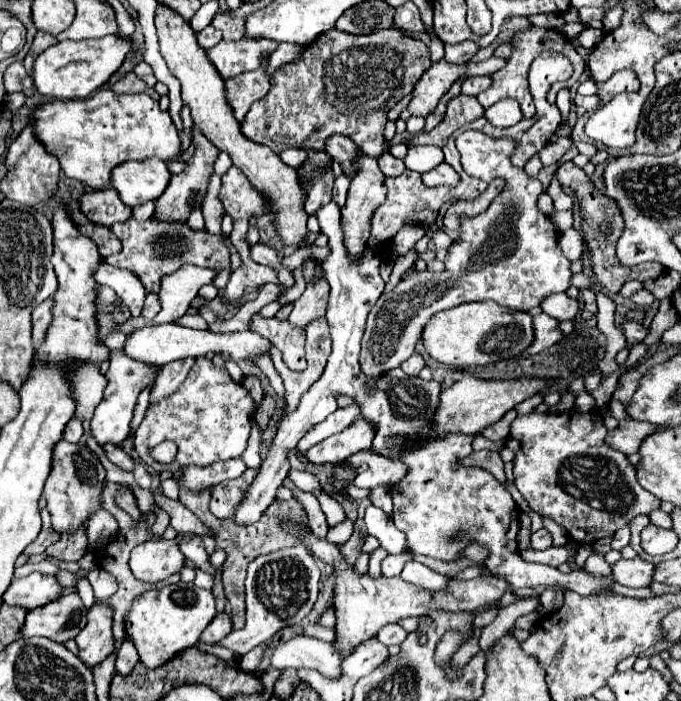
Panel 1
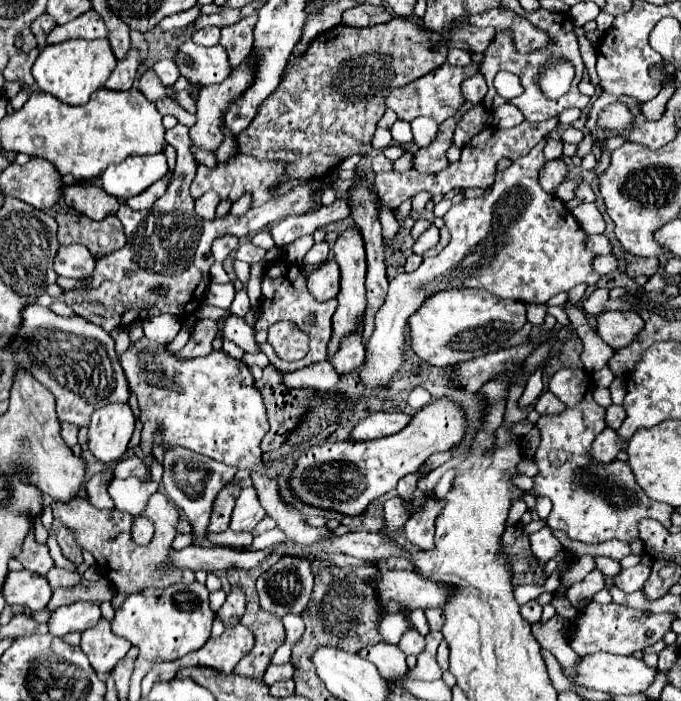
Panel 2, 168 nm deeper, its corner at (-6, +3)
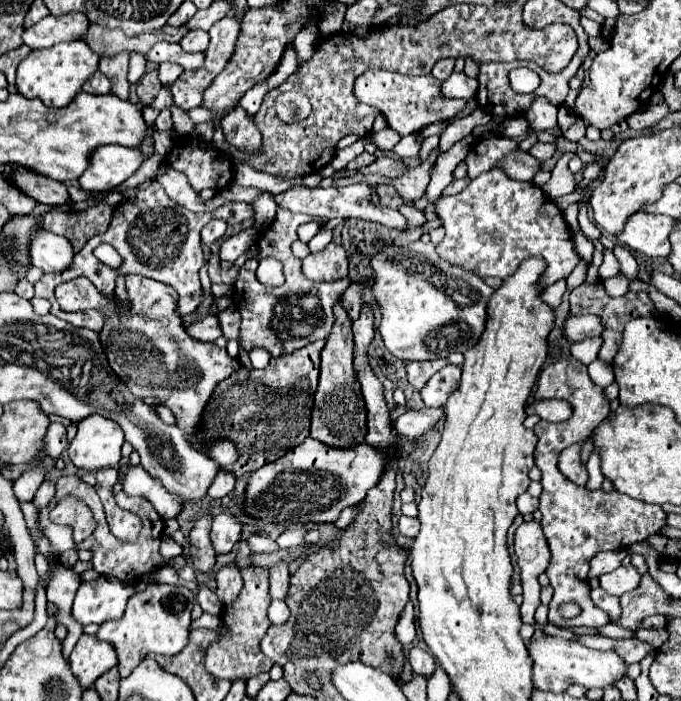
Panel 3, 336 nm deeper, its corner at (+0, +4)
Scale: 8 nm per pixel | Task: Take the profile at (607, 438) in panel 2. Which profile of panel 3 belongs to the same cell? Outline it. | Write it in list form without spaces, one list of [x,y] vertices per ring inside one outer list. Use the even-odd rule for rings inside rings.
[[[575,443],[575,445],[569,445],[567,449],[561,451],[559,455],[559,471],[575,485],[585,485],[587,483],[587,469],[583,467],[581,459],[579,459],[579,451],[581,451],[581,445]]]

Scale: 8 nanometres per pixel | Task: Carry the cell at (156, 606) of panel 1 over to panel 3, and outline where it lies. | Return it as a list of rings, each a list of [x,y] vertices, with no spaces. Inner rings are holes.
[[[149,585],[145,591],[135,593],[129,599],[127,611],[121,619],[99,625],[99,631],[95,637],[113,645],[113,649],[117,651],[117,659],[119,659],[117,663],[119,675],[127,677],[129,671],[133,671],[137,663],[145,659],[149,653],[175,655],[187,645],[189,631],[191,631],[193,603],[195,603],[195,597],[187,587]]]

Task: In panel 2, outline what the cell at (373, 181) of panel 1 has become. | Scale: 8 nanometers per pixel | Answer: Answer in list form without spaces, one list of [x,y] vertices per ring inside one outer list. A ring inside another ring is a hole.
[[[351,226],[345,232],[341,232],[341,236],[337,238],[335,246],[335,262],[339,264],[341,270],[341,290],[337,296],[337,310],[333,314],[333,338],[329,344],[329,358],[333,356],[333,352],[339,346],[339,340],[351,332],[357,326],[357,320],[361,320],[363,312],[365,312],[365,272],[367,272],[367,262],[365,262],[365,248],[363,248],[363,236],[359,236],[359,228]]]

